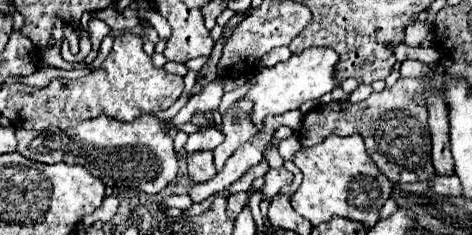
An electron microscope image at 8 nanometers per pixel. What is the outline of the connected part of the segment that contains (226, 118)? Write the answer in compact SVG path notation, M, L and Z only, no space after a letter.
M239 100L239 102L235 102L235 104L223 114L223 134L225 134L225 142L213 150L217 172L221 172L223 164L227 162L227 158L229 158L241 144L249 142L249 140L257 134L257 128L255 128L253 124L249 124L249 108L251 108L251 104L249 104L247 100Z

